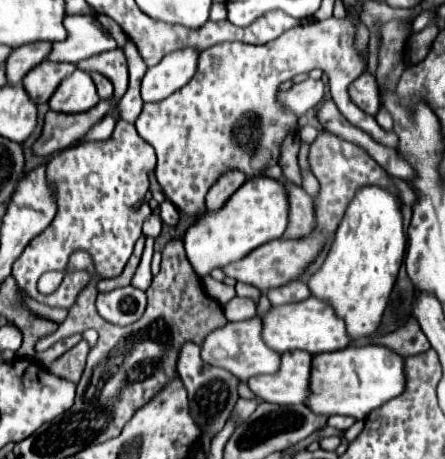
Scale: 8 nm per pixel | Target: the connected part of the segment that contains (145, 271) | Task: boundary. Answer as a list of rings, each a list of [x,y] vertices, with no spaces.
[[[146,239],[141,263],[139,263],[137,273],[131,281],[131,285],[139,285],[143,291],[151,285],[151,279],[153,279],[153,275],[151,275],[151,257],[153,257],[153,239]]]

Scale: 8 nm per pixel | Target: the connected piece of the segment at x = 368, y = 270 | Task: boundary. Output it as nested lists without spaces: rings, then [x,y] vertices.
[[[375,185],[357,189],[341,225],[337,227],[335,241],[323,267],[309,279],[311,295],[333,303],[337,315],[345,319],[347,331],[353,339],[367,337],[379,327],[405,257],[405,245],[407,239],[397,197],[389,189]]]

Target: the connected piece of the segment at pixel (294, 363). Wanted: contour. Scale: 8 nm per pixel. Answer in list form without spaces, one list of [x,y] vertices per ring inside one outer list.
[[[287,351],[281,355],[281,369],[275,375],[257,375],[249,379],[251,391],[267,403],[299,405],[311,395],[311,361],[307,351]]]

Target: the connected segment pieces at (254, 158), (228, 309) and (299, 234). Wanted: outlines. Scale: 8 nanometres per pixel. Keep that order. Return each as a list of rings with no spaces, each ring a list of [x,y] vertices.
[[[351,17],[345,19],[327,19],[327,21],[311,21],[307,25],[297,25],[291,31],[285,31],[279,39],[265,43],[265,45],[247,45],[247,43],[219,43],[209,49],[205,49],[199,55],[199,65],[195,77],[169,95],[163,101],[157,103],[145,103],[141,115],[135,121],[137,133],[153,145],[157,151],[157,167],[155,167],[155,177],[165,193],[165,197],[187,217],[203,217],[205,209],[205,195],[211,189],[211,185],[225,175],[227,171],[241,171],[247,177],[261,175],[267,167],[277,165],[281,157],[281,145],[285,137],[299,127],[299,117],[295,113],[289,113],[279,101],[279,85],[293,79],[299,73],[309,73],[309,61],[315,63],[317,69],[323,69],[323,73],[329,77],[329,87],[333,101],[337,109],[343,113],[347,121],[357,125],[359,129],[371,133],[373,139],[379,139],[383,145],[397,147],[397,139],[393,131],[383,131],[375,117],[365,115],[351,99],[349,99],[349,85],[365,71],[363,59],[359,59],[359,53],[355,51],[355,23]]]
[[[233,297],[225,307],[225,317],[229,321],[243,321],[243,319],[249,319],[249,317],[255,317],[257,311],[255,311],[257,303],[253,303],[251,299],[241,299],[241,297]]]
[[[289,181],[285,183],[287,187],[291,187],[291,219],[287,231],[283,233],[283,239],[305,239],[317,227],[313,201],[301,187],[295,187]]]

